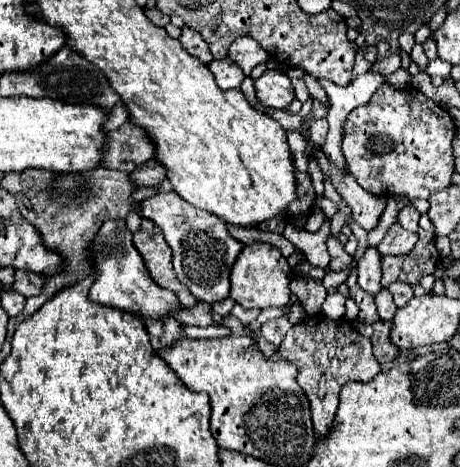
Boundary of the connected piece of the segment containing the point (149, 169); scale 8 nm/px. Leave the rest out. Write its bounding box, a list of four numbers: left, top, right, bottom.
[132,159,166,187]

